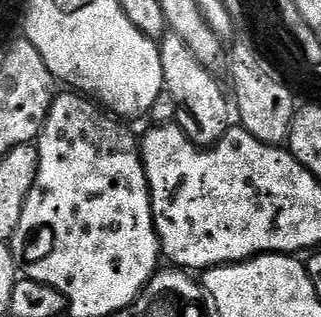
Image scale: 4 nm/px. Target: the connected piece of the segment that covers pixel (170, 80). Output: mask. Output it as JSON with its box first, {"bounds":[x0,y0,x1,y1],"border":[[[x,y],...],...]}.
{"bounds":[158,32,230,148],"border":[[[168,32],[158,42],[162,76],[164,77],[164,90],[170,92],[171,99],[176,105],[175,125],[182,128],[184,135],[193,145],[207,148],[213,146],[216,141],[230,128],[230,98],[220,87],[219,82],[211,75],[209,67],[203,66],[190,48],[186,48],[186,42],[177,34]]]}

